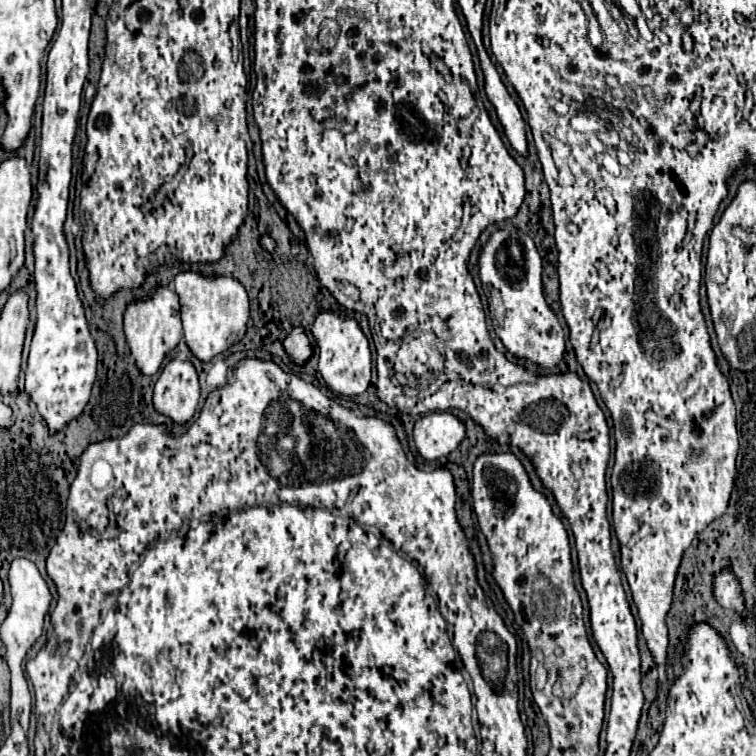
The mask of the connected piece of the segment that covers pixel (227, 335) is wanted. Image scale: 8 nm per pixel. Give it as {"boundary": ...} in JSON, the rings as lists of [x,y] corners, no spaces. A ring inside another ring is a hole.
{"boundary":[[[194,271],[178,273],[174,289],[180,297],[184,341],[192,355],[204,363],[236,345],[246,335],[250,303],[246,289],[232,277],[204,277]]]}

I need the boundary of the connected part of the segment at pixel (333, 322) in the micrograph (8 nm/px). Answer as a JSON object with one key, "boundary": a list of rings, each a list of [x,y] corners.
{"boundary":[[[324,311],[318,315],[318,319],[312,325],[312,335],[316,339],[316,345],[320,349],[320,361],[318,371],[324,379],[324,383],[330,387],[330,391],[356,397],[362,395],[370,385],[370,369],[372,369],[372,357],[368,339],[364,337],[362,329],[354,319],[348,319],[342,313]]]}

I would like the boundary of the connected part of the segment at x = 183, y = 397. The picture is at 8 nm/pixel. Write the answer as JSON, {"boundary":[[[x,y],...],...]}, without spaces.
{"boundary":[[[170,361],[154,387],[154,411],[168,417],[174,425],[188,423],[198,407],[200,385],[194,365]]]}

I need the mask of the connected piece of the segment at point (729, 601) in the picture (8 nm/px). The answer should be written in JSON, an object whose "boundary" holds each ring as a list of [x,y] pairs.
{"boundary":[[[722,569],[720,577],[716,579],[716,599],[724,609],[742,611],[742,593],[738,579],[734,579],[732,571]]]}

